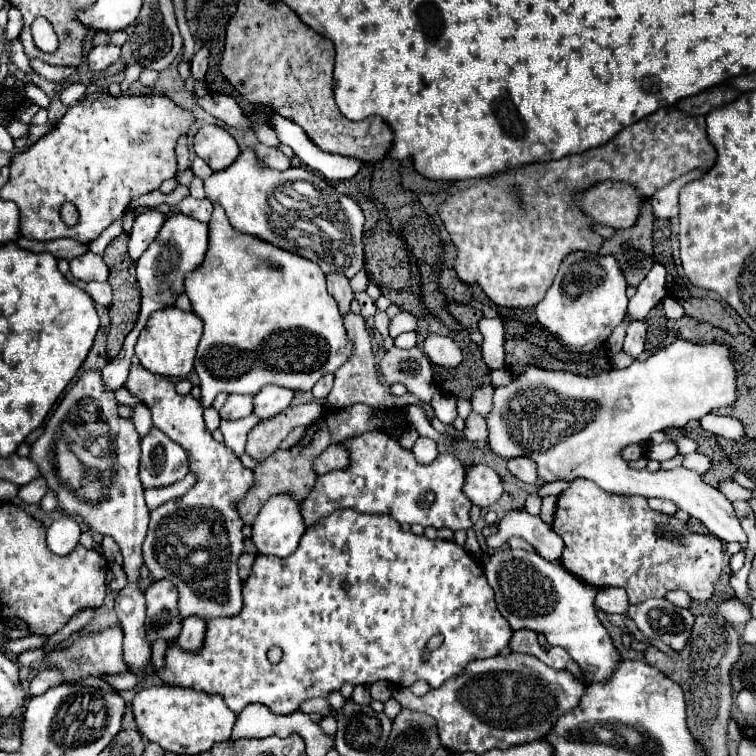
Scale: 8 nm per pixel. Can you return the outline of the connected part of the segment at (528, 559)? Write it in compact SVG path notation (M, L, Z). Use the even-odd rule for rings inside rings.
M502 548L492 554L490 562L484 566L484 574L496 592L498 610L510 622L512 630L526 628L542 632L550 644L564 648L570 658L578 662L584 684L606 684L606 680L612 678L612 672L620 666L622 656L596 616L596 588L584 584L566 568L554 566L538 554L510 548Z

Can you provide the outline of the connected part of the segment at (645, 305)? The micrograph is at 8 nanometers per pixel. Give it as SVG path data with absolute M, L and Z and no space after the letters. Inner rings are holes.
M654 262L646 278L640 282L638 292L634 298L630 298L626 316L632 316L636 320L646 320L648 312L666 296L666 268L660 262Z

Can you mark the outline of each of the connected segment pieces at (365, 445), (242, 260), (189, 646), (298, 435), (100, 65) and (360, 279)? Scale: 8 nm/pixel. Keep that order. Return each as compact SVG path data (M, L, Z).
M380 430L346 440L350 452L350 468L334 470L318 476L310 496L302 500L302 516L306 526L314 524L320 516L330 516L336 508L356 508L358 512L390 514L400 524L422 524L434 528L468 530L472 526L468 510L472 502L464 496L464 466L450 452L442 452L432 464L422 466L414 460L412 452L402 448L398 440Z
M214 206L214 214L208 222L208 256L204 258L204 264L184 280L192 310L204 320L204 336L198 344L194 364L196 374L200 376L202 406L210 406L220 392L256 394L268 384L300 392L312 390L324 374L336 372L352 354L338 306L326 292L324 272L298 254L280 250L270 242L232 228L220 206Z
M188 616L182 622L182 632L174 644L182 652L200 652L204 648L204 636L206 636L206 622L196 616Z
M299 426L294 428L290 434L288 434L286 439L280 444L280 448L288 449L296 445L304 437L305 431L306 427Z
M94 46L88 54L88 64L92 70L104 70L120 58L118 46Z
M360 270L352 280L350 280L350 286L352 286L352 292L354 294L358 294L358 292L366 292L366 288L368 288L368 274L366 274L366 270Z

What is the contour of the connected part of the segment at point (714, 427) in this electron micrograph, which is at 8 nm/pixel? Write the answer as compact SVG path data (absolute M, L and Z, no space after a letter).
M706 414L700 420L702 428L716 434L716 436L724 436L728 440L740 440L744 438L744 428L742 422L738 422L736 418L728 418L728 416L714 416L714 414Z

